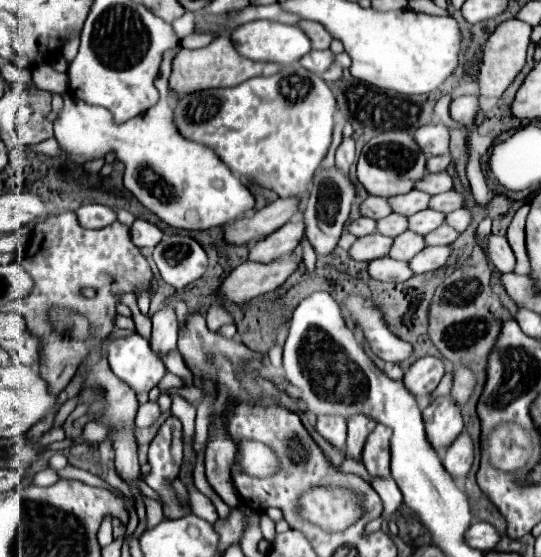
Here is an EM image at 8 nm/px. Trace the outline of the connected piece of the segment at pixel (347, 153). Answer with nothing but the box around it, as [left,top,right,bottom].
[336,138,354,174]

